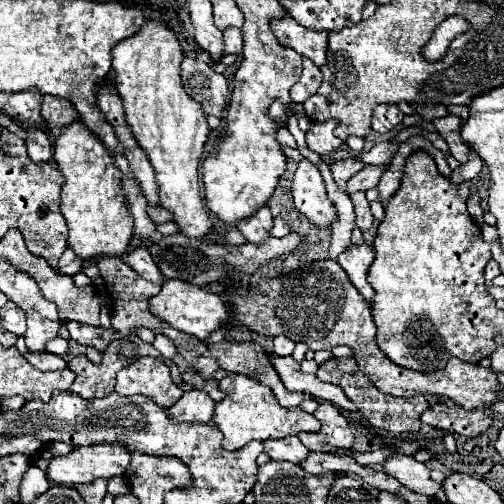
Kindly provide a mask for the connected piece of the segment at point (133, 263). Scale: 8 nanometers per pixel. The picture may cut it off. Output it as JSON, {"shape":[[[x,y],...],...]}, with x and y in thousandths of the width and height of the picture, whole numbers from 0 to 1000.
{"shape":[[[270,490],[258,502],[238,510],[246,522],[254,522],[278,550],[286,550],[290,558],[306,558],[306,562],[321,562],[321,542],[313,538],[310,522],[298,510],[298,498],[290,490]]]}

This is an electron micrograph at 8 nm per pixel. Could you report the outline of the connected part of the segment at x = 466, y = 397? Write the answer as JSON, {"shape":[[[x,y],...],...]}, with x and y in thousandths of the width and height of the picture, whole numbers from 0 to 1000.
{"shape":[[[639,514],[599,530],[595,542],[567,542],[548,554],[520,554],[504,573],[476,569],[460,577],[468,629],[476,645],[488,653],[524,665],[524,669],[571,669],[575,677],[607,681],[615,696],[659,692],[663,685],[687,685],[702,696],[702,712],[710,732],[730,748],[746,772],[782,788],[813,788],[821,780],[837,784],[869,784],[897,792],[913,808],[952,812],[988,796],[980,784],[980,768],[996,768],[976,732],[917,720],[913,712],[893,712],[877,736],[833,740],[806,728],[790,728],[766,704],[758,704],[746,685],[746,649],[738,637],[734,605],[726,593],[702,573],[687,538],[659,518]]]}

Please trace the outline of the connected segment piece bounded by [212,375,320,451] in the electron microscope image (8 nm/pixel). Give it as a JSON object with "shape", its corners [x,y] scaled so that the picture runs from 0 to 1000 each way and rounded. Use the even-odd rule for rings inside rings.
{"shape":[[[448,744],[437,752],[437,772],[448,780],[448,788],[429,800],[421,839],[444,863],[440,887],[448,895],[468,895],[488,879],[496,879],[500,871],[528,875],[528,871],[560,871],[571,863],[591,863],[595,855],[615,855],[615,859],[635,855],[635,839],[623,823],[599,815],[595,808],[575,808],[575,812],[556,808],[544,780],[528,764],[516,764],[504,752],[492,752],[484,744]]]}

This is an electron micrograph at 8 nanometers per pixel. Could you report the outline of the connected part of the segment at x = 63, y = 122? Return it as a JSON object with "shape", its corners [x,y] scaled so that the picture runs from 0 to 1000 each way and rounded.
{"shape":[[[87,188],[83,236],[95,244],[95,256],[111,264],[119,252],[131,252],[131,248],[139,248],[143,240],[159,236],[159,228],[151,224],[151,216],[143,212],[143,204],[139,204],[135,196]]]}

